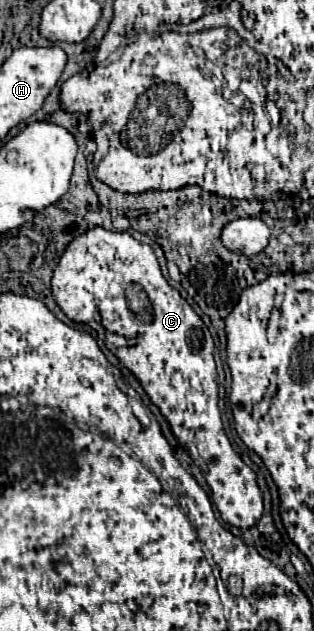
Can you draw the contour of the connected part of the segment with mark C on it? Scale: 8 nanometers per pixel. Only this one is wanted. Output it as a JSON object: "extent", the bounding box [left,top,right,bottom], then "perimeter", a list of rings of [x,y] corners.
{"extent":[51,227,263,527],"perimeter":[[[95,227],[79,237],[75,237],[63,257],[59,259],[53,281],[51,281],[53,297],[63,313],[75,323],[91,325],[97,335],[105,341],[105,333],[119,333],[127,339],[137,339],[137,361],[147,361],[143,367],[137,363],[137,369],[131,371],[139,377],[141,371],[147,373],[145,393],[151,401],[161,409],[163,417],[169,421],[173,435],[177,441],[187,447],[193,461],[203,469],[203,475],[211,487],[213,501],[221,513],[221,519],[239,527],[253,527],[263,515],[263,493],[257,485],[257,475],[243,463],[243,459],[233,451],[221,423],[221,413],[217,407],[217,371],[213,361],[213,337],[201,317],[193,311],[193,307],[173,289],[163,277],[155,251],[151,245],[133,239],[127,231],[107,231],[103,227]]]}

